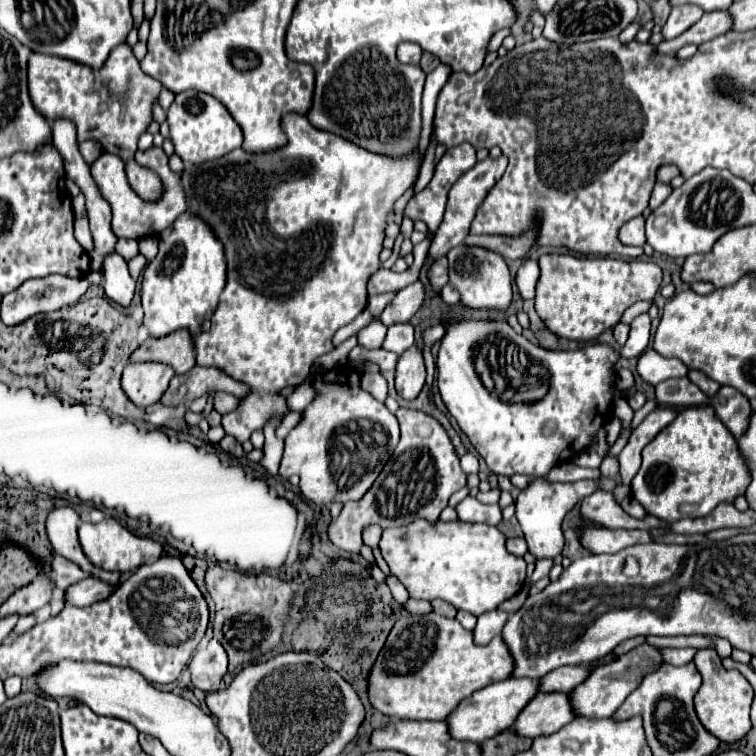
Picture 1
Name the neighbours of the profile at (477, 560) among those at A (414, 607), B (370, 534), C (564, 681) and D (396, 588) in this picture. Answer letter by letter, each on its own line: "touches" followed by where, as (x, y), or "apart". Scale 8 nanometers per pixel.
A: touches (420, 599)
B: touches (380, 537)
C: apart
D: touches (402, 584)

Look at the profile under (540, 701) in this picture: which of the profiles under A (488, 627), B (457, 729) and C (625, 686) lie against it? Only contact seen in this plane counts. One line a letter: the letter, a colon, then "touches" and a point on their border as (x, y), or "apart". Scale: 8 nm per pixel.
A: apart
B: touches (522, 708)
C: touches (571, 705)

